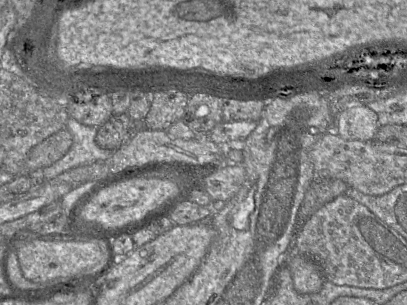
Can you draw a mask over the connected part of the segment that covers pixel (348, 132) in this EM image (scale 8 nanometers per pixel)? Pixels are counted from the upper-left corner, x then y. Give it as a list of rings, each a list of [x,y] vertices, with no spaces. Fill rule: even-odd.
[[[365,105],[347,107],[334,120],[333,130],[346,140],[373,140],[378,130],[378,117]]]

